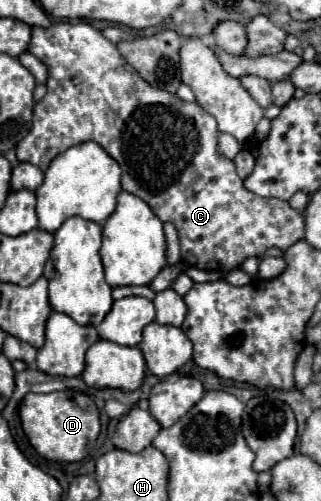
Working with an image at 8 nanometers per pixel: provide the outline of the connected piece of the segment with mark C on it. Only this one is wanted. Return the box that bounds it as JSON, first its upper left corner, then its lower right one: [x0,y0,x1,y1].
[18,23,304,271]

